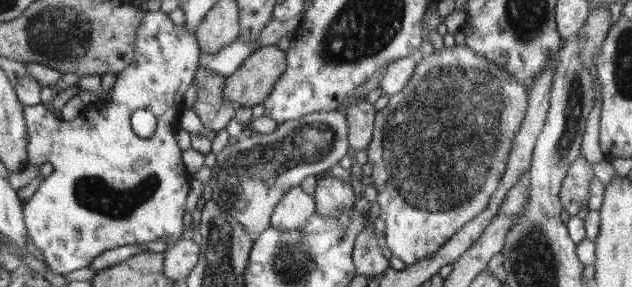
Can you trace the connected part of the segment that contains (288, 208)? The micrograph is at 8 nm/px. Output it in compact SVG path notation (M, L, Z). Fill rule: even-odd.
M300 186L290 188L275 206L270 216L270 226L277 230L293 230L304 225L316 212L314 197Z

